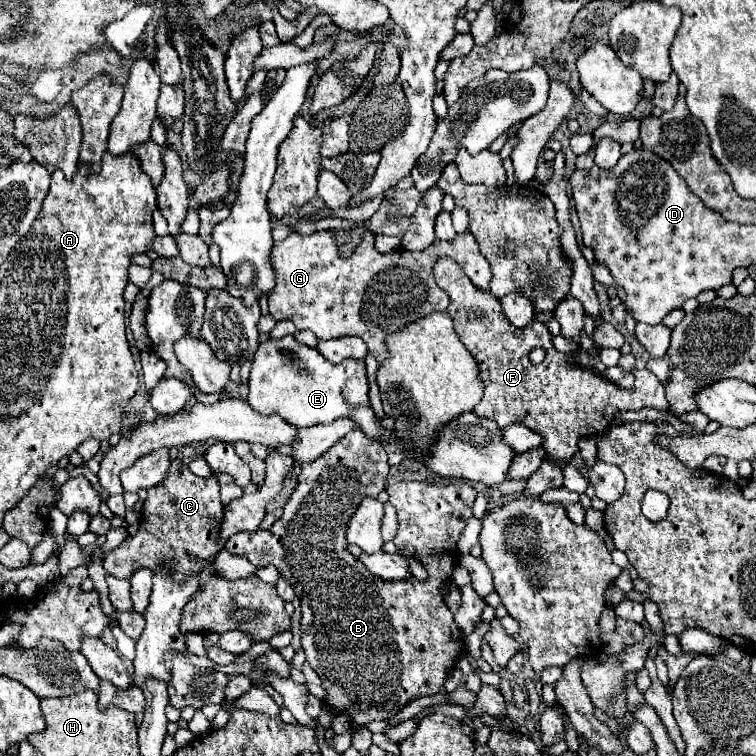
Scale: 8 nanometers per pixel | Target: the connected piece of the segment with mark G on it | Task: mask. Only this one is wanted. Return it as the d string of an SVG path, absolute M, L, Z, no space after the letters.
M319 230L309 236L293 232L277 242L271 252L277 284L269 292L269 314L277 322L291 320L297 330L309 330L321 340L359 336L381 364L387 358L383 342L389 334L431 312L447 310L449 296L439 290L433 276L437 258L447 256L461 262L472 283L489 290L491 270L471 232L457 234L455 240L449 242L435 240L421 252L399 248L389 254L379 254L373 240L373 234L365 232L363 242L355 246L351 256L339 254L339 242L329 230Z

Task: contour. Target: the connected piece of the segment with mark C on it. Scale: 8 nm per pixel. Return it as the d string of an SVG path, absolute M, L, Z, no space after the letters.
M173 460L164 480L155 488L149 488L149 496L143 502L139 532L135 536L127 536L123 540L123 544L117 546L115 550L105 552L103 554L103 568L111 576L129 578L139 568L157 570L159 566L165 566L173 572L173 578L177 582L181 582L185 576L205 568L207 562L217 556L217 536L219 536L221 520L223 520L223 504L219 500L217 478L215 476L207 476L207 478L196 476L183 460Z

